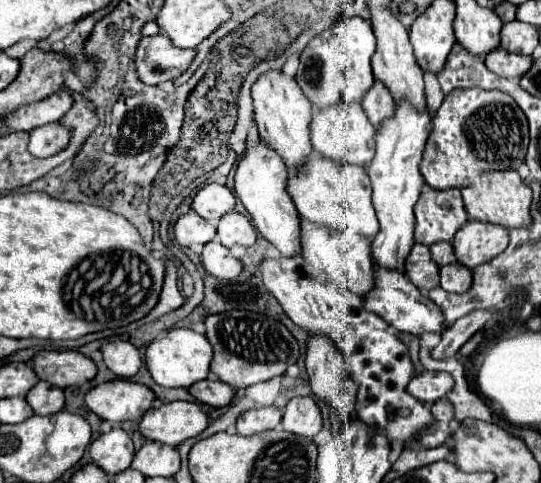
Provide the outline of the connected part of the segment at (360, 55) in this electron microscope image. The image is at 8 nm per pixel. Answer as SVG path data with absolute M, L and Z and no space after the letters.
M344 18L334 28L314 38L300 54L296 82L310 100L312 110L338 106L344 102L362 102L364 94L374 86L370 58L376 52L376 38L372 26L362 18Z

